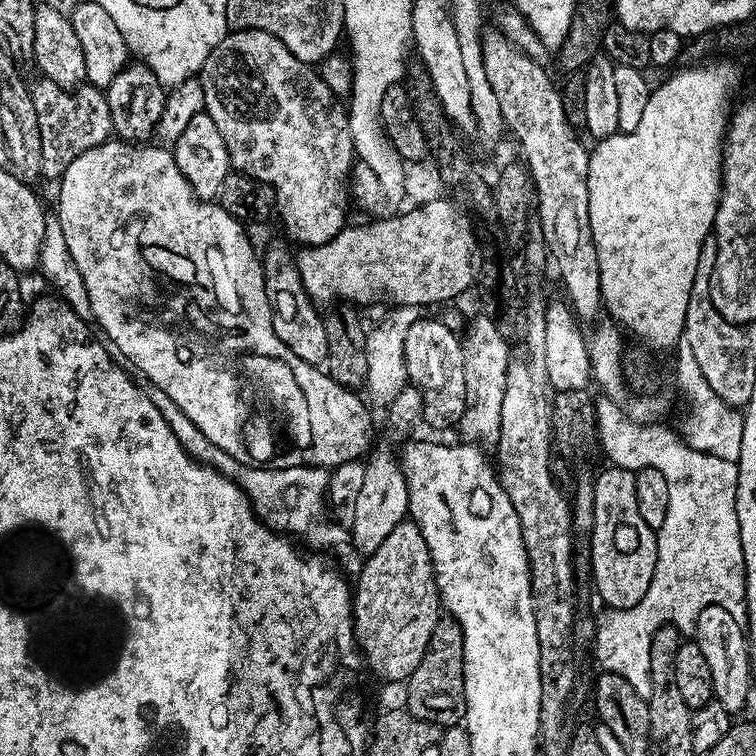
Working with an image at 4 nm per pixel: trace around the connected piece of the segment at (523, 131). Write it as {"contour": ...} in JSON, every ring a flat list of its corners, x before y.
{"contour":[[485,31,484,65,486,78,490,78,490,86,494,86,494,95,498,98,498,106,502,106,502,118,505,129,516,135,520,148,524,151,523,163,528,169,536,185,536,210,538,223,544,235,544,244,548,248,551,263,556,263,560,271,560,280,568,294,567,301,576,319,581,322,596,320,602,316,602,274,598,270,598,250,590,230,590,202,588,201,588,153,587,147,580,145,572,124,568,121,568,112,564,109,564,100,558,89,552,85,548,72,536,60,531,60,524,52,519,52,517,45,504,35,503,31]]}

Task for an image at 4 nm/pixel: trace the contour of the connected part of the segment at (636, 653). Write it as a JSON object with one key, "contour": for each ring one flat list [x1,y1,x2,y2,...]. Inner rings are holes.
{"contour":[[604,398,596,406,596,423,602,429,602,436,620,456,640,456,640,464,646,468,662,470,666,478,666,486,670,486,670,506,666,509,666,522,656,533,657,565,654,566,653,580,645,597,637,605,629,609,608,608,594,620,594,645,596,644,596,660,605,672,613,672,628,677,630,686,638,694,647,697,648,675,650,674,650,642,652,635,662,626,673,624,681,634,695,633,698,614,706,610,706,606,722,606,730,614,738,618,748,615,746,600,746,570,744,555,740,541,740,527,736,513,736,487,738,486,738,467,733,461,714,458,710,454,702,454,694,450,675,431,662,428,658,422,641,422,626,415,617,401]]}

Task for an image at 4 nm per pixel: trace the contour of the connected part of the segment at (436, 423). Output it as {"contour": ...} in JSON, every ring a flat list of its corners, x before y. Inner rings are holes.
{"contour":[[421,318,406,330,404,357,411,387,422,394,424,403,423,423,432,428,452,428,459,425,466,410,466,366,464,365,464,345,443,319]]}

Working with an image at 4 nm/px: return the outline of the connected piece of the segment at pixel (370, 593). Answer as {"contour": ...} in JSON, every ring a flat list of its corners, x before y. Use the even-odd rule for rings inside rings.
{"contour":[[410,518,401,520,390,534,382,541,382,546,374,550,363,561,360,577,354,580,352,598,352,631,355,643,360,643,360,652,368,663,368,668,381,681,402,680,414,674,418,662,422,662,422,654,426,654,426,642,430,642,430,634,440,621,442,605,440,589,436,586,436,575,430,558,430,550,426,546,426,538,422,538,420,527]]}

